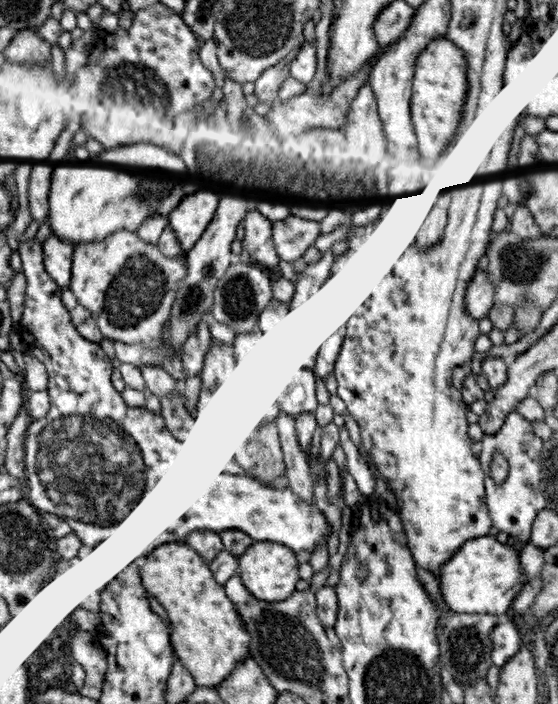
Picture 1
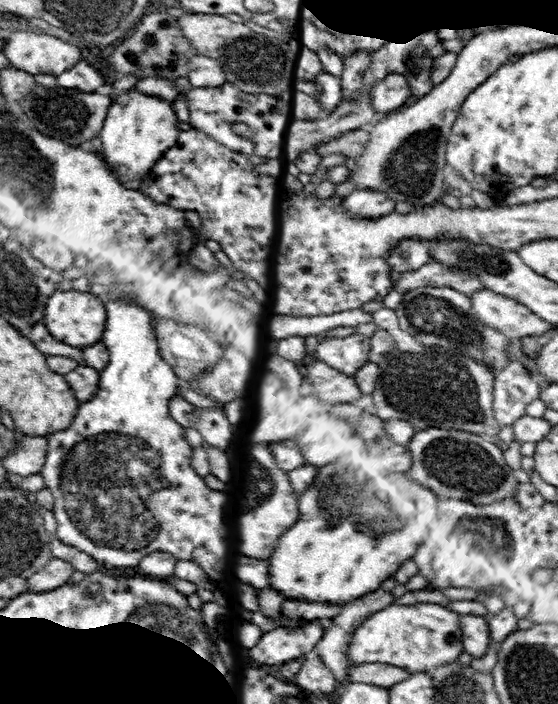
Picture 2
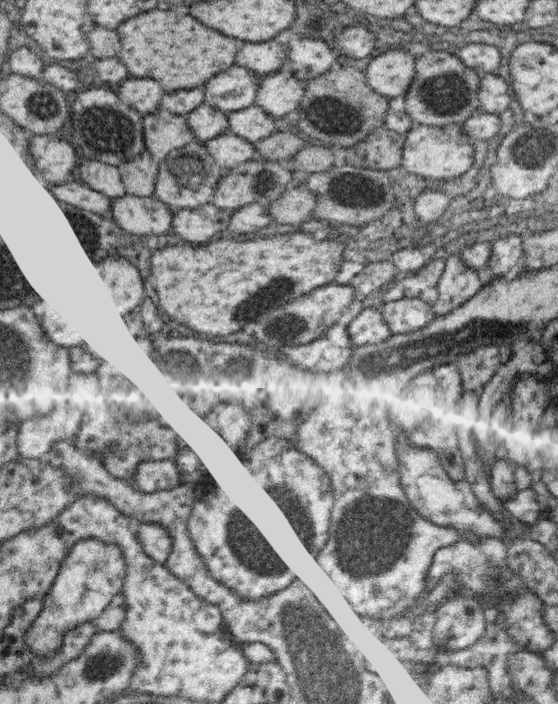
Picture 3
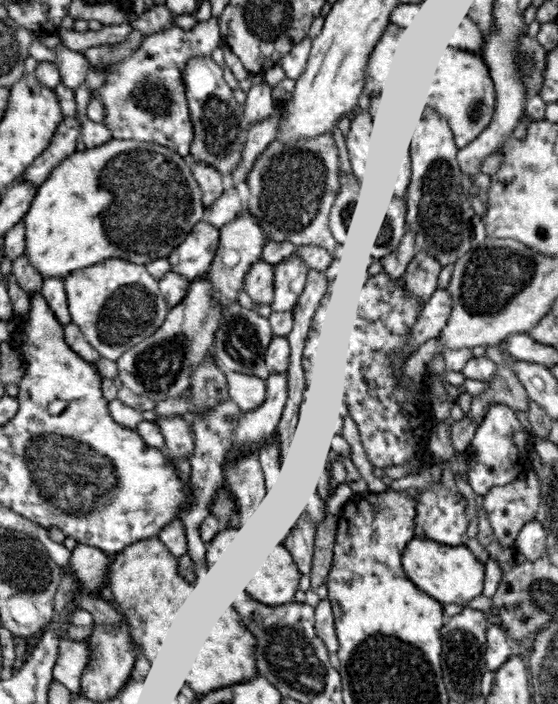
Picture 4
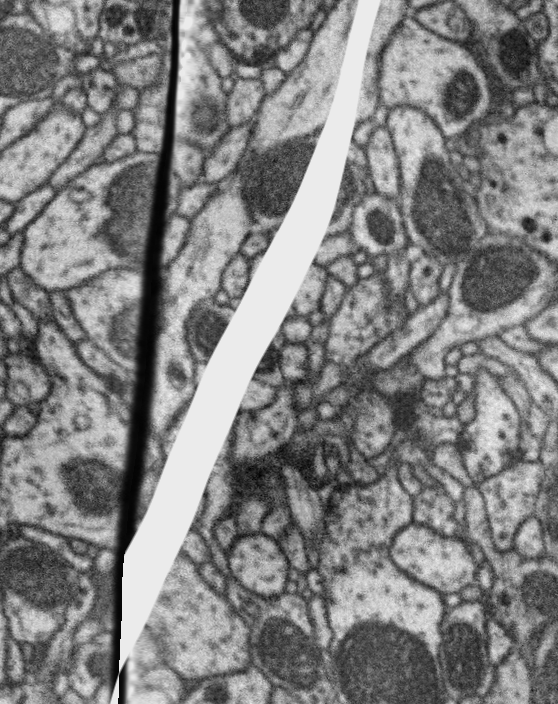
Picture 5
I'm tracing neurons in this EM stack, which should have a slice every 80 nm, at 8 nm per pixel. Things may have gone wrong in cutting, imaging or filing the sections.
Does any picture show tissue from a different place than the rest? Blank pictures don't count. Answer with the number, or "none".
3

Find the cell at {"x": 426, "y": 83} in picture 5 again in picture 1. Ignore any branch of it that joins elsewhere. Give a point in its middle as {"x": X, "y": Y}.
{"x": 439, "y": 86}

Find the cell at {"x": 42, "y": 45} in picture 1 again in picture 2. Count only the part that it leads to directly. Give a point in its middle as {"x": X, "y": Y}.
{"x": 475, "y": 636}

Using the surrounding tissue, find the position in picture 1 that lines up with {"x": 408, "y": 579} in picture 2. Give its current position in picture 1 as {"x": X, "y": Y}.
{"x": 87, "y": 143}

